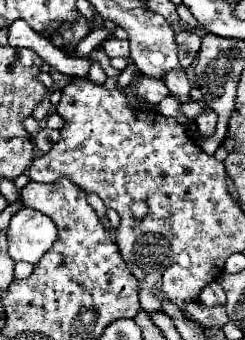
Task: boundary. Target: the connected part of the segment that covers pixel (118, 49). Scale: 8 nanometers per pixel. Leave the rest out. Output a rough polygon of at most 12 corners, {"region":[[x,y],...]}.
{"region":[[108,37],[102,43],[108,57],[128,57],[128,41]]}

